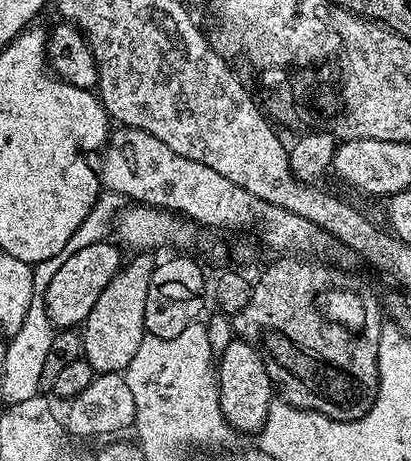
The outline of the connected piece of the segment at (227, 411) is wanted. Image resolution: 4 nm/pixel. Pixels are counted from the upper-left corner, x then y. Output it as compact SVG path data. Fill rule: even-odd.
M233 339L226 345L226 350L221 350L220 356L216 361L216 372L218 374L218 402L220 403L220 411L222 418L231 430L242 433L257 434L261 430L263 423L266 422L266 416L270 410L270 402L275 400L276 386L271 381L268 371L266 370L265 356L255 345L249 345L241 339Z

